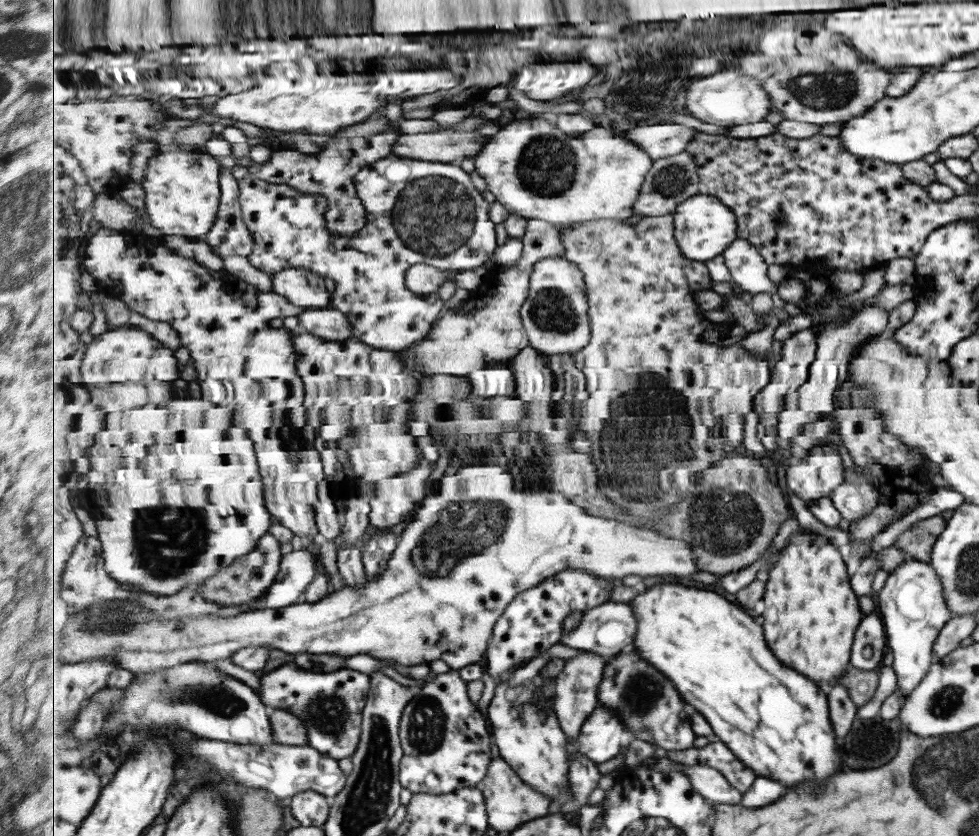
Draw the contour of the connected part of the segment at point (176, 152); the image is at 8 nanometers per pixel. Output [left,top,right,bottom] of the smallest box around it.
[141,144,222,241]

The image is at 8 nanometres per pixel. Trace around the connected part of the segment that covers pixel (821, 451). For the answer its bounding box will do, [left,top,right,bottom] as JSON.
[786,446,843,504]

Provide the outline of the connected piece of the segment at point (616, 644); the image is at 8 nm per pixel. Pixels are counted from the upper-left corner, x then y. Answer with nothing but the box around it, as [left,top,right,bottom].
[562,600,639,657]

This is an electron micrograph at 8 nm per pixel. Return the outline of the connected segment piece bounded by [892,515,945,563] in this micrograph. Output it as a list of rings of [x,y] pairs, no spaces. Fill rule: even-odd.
[[[939,515],[917,520],[909,529],[895,537],[892,545],[905,552],[909,558],[928,563],[933,543],[944,526],[945,520]]]

